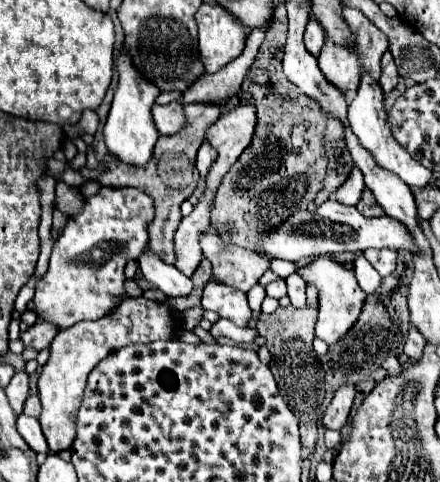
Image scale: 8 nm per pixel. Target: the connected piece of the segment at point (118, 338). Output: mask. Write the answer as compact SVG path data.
M144 297L124 299L112 315L102 317L98 321L82 321L68 329L62 329L54 337L50 345L50 359L46 361L38 377L38 395L42 401L40 425L48 441L50 453L56 455L72 447L76 435L76 415L84 395L86 379L102 359L106 359L112 351L118 351L126 345L142 345L158 339L172 339L174 335L176 325L170 315L170 309L162 303L154 303Z

